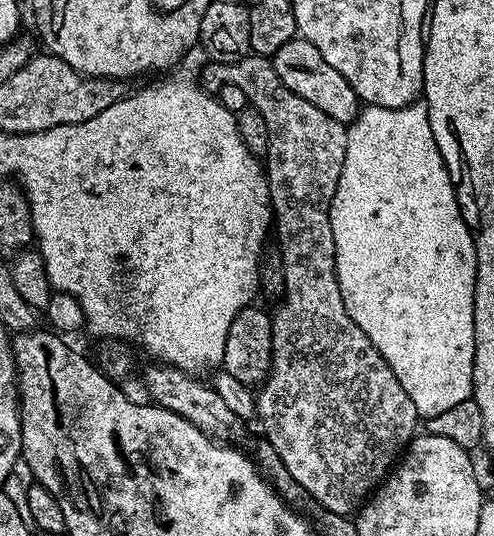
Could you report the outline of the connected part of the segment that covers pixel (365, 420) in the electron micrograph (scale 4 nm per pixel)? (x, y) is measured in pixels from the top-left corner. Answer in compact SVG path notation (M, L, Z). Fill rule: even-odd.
M249 53L242 60L232 62L212 62L204 70L202 82L209 91L219 91L220 87L226 83L237 85L245 93L249 105L260 112L266 123L268 146L264 155L265 174L268 180L268 191L271 194L272 209L274 211L274 238L278 243L282 254L282 264L285 265L285 292L282 301L279 303L280 311L271 315L272 319L272 363L271 369L259 387L256 397L256 413L259 425L264 425L263 437L267 438L270 444L274 444L274 452L286 464L286 472L294 476L294 480L304 490L309 499L313 498L318 505L330 514L351 515L359 511L366 499L379 487L380 483L388 477L393 469L394 463L401 457L402 451L412 441L417 433L416 422L418 415L414 408L414 400L406 396L406 388L398 384L398 376L390 372L390 364L382 360L378 348L370 344L370 336L350 320L350 312L346 312L346 304L342 300L342 292L338 288L336 279L336 249L334 248L334 232L330 228L330 216L328 215L329 205L332 203L334 194L337 191L338 177L341 176L342 164L345 162L346 136L348 135L347 125L332 116L327 116L326 112L317 108L308 100L304 100L297 93L291 92L286 84L278 77L278 72L274 71L271 59L267 55Z

